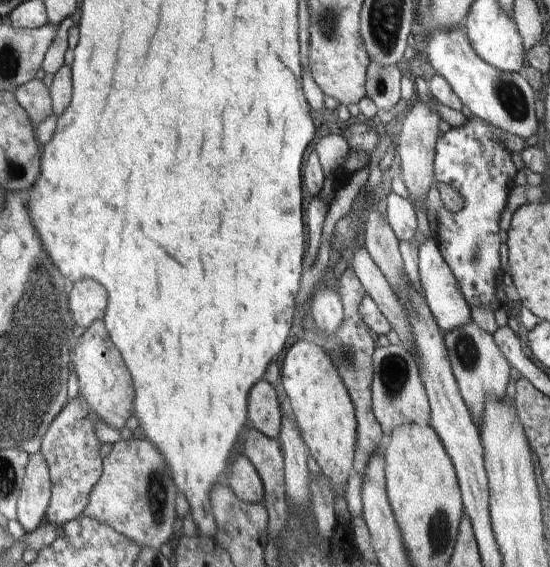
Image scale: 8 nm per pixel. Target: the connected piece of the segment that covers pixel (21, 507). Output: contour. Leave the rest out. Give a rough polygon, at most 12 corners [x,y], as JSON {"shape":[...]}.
{"shape":[[42,451],[29,455],[18,501],[26,534],[41,527],[51,501]]}

